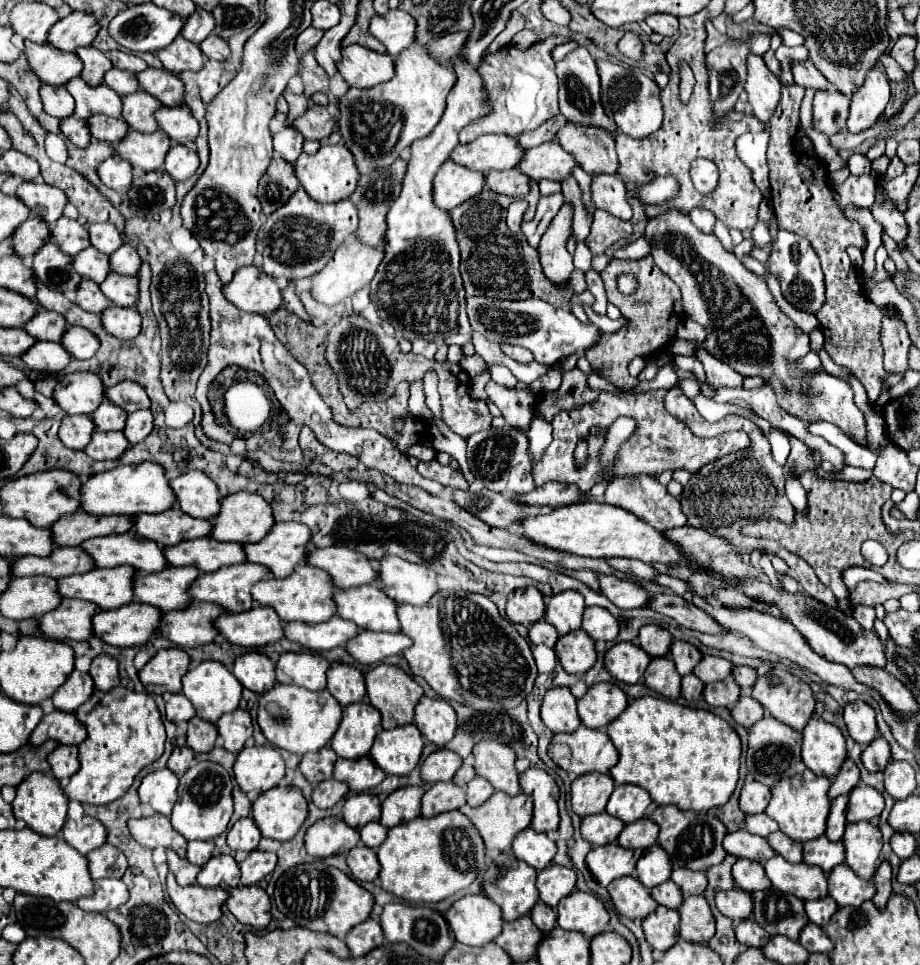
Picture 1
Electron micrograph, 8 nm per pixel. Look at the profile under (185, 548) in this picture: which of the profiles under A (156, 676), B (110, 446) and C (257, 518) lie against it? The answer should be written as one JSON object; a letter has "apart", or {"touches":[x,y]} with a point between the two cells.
{"A":"apart","B":"apart","C":{"touches":[226,541]}}

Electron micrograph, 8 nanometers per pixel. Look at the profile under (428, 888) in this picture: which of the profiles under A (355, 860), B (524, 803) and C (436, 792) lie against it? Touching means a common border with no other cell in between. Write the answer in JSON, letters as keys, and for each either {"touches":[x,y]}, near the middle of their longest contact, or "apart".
{"A":{"touches":[378,863]},"B":{"touches":[475,828]},"C":{"touches":[440,813]}}

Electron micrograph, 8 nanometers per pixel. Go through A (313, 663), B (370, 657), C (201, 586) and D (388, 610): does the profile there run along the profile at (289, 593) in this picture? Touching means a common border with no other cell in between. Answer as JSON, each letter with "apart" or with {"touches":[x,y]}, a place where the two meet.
{"A":"apart","B":"apart","C":{"touches":[250,588]},"D":{"touches":[335,602]}}

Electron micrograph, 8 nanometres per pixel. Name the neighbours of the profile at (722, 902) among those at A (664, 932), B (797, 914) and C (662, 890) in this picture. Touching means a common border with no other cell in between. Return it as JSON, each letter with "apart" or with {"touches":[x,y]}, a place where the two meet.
{"A":"apart","B":{"touches":[753,904]},"C":"apart"}

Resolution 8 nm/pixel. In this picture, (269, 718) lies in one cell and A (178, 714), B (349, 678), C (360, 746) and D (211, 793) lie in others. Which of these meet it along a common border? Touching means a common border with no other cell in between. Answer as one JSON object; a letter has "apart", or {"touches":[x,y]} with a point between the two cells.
{"A":"apart","B":{"touches":[334,697]},"C":{"touches":[338,725]},"D":"apart"}

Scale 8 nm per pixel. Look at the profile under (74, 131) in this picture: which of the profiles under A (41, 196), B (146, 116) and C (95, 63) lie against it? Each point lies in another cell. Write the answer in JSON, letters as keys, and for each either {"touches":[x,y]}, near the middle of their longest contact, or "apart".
{"A":"apart","B":"apart","C":"apart"}

